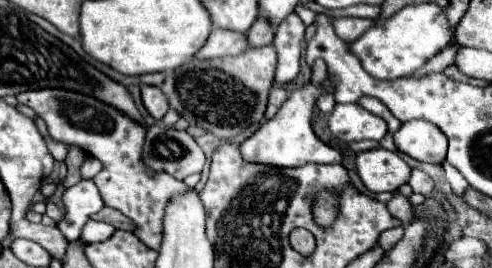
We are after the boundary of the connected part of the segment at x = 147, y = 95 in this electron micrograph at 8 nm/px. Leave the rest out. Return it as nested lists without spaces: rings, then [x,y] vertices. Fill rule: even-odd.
[[[142,86],[142,104],[156,120],[162,120],[162,116],[168,112],[168,100],[156,86]]]

